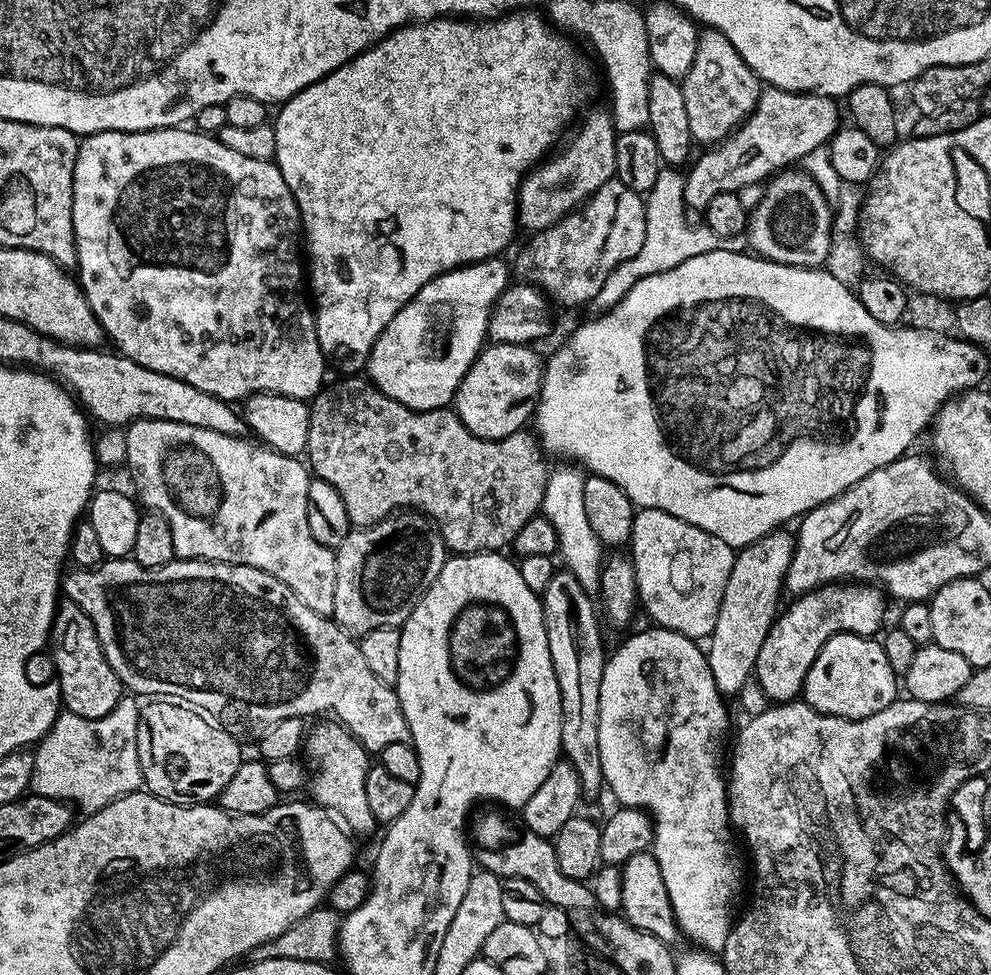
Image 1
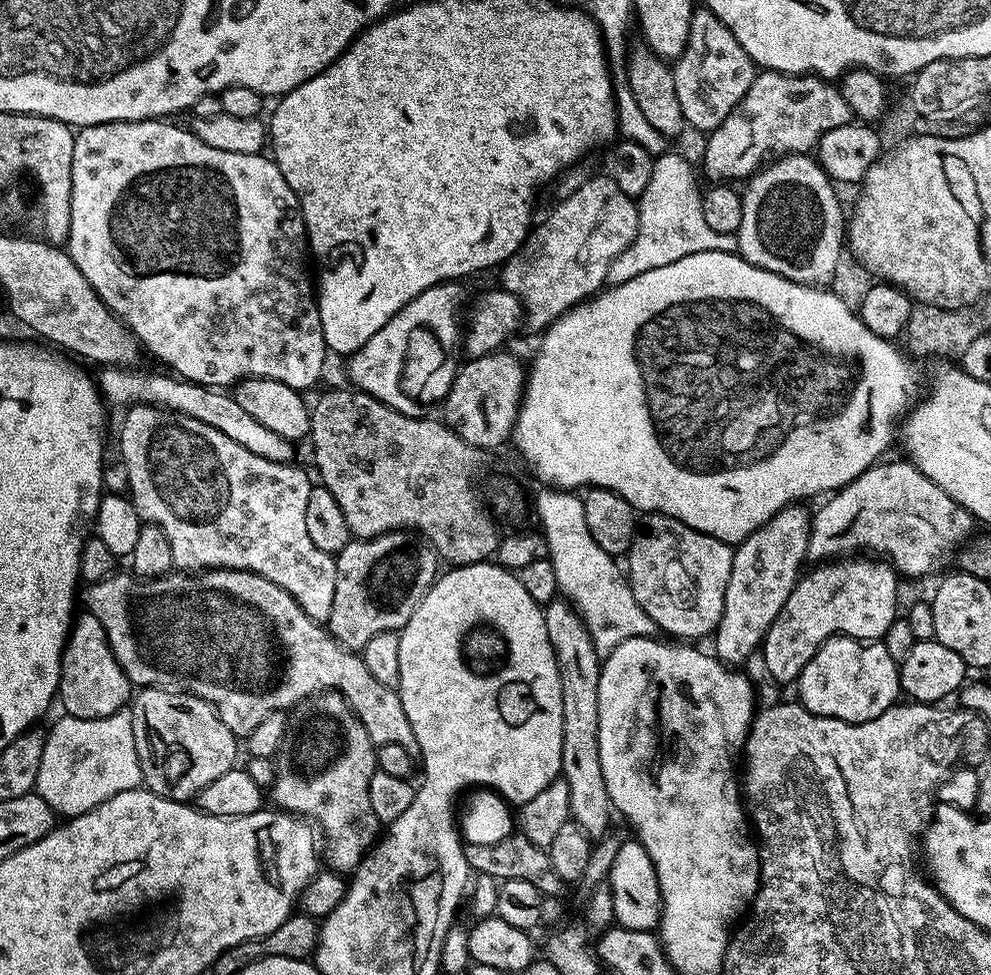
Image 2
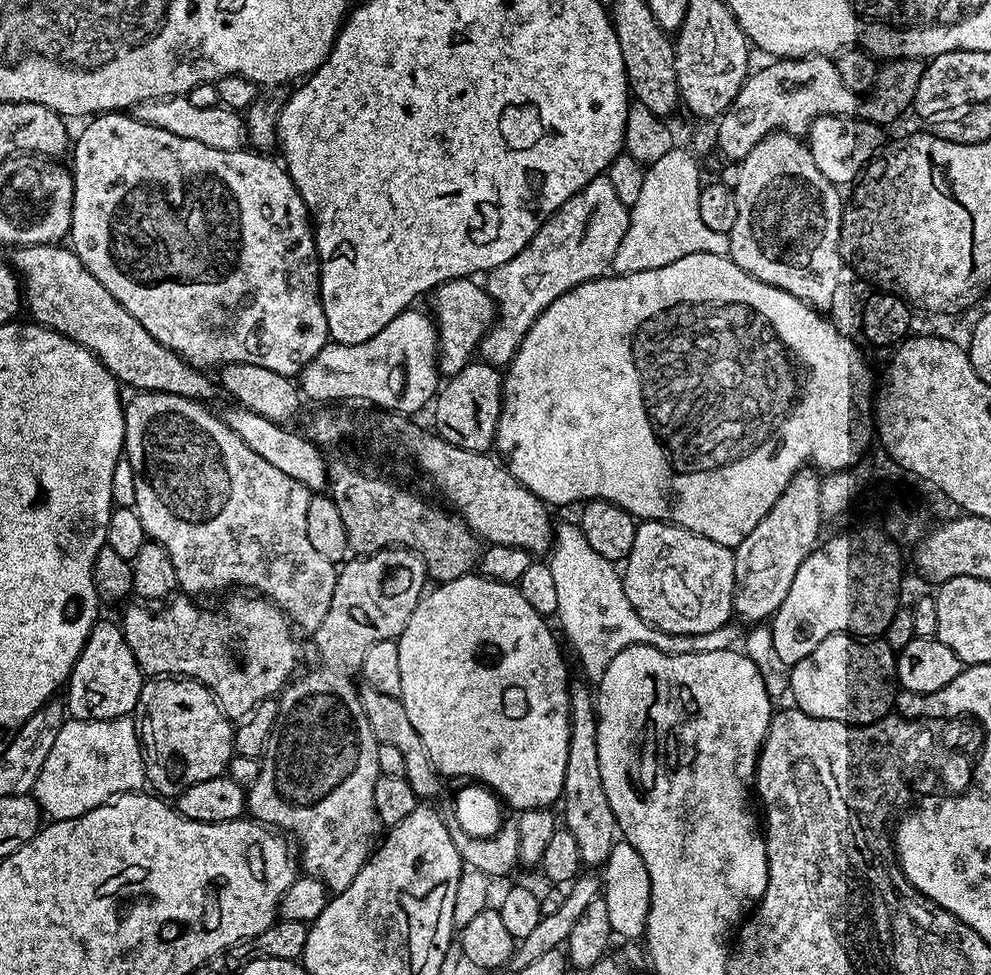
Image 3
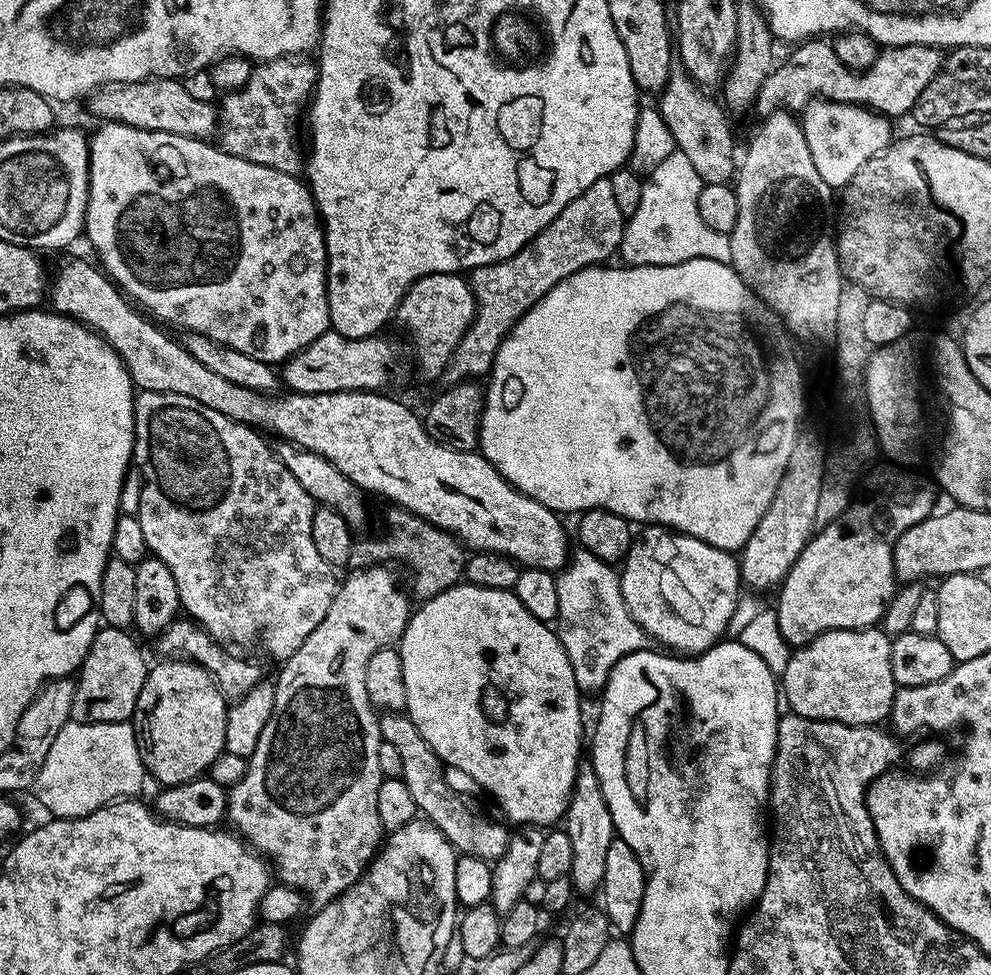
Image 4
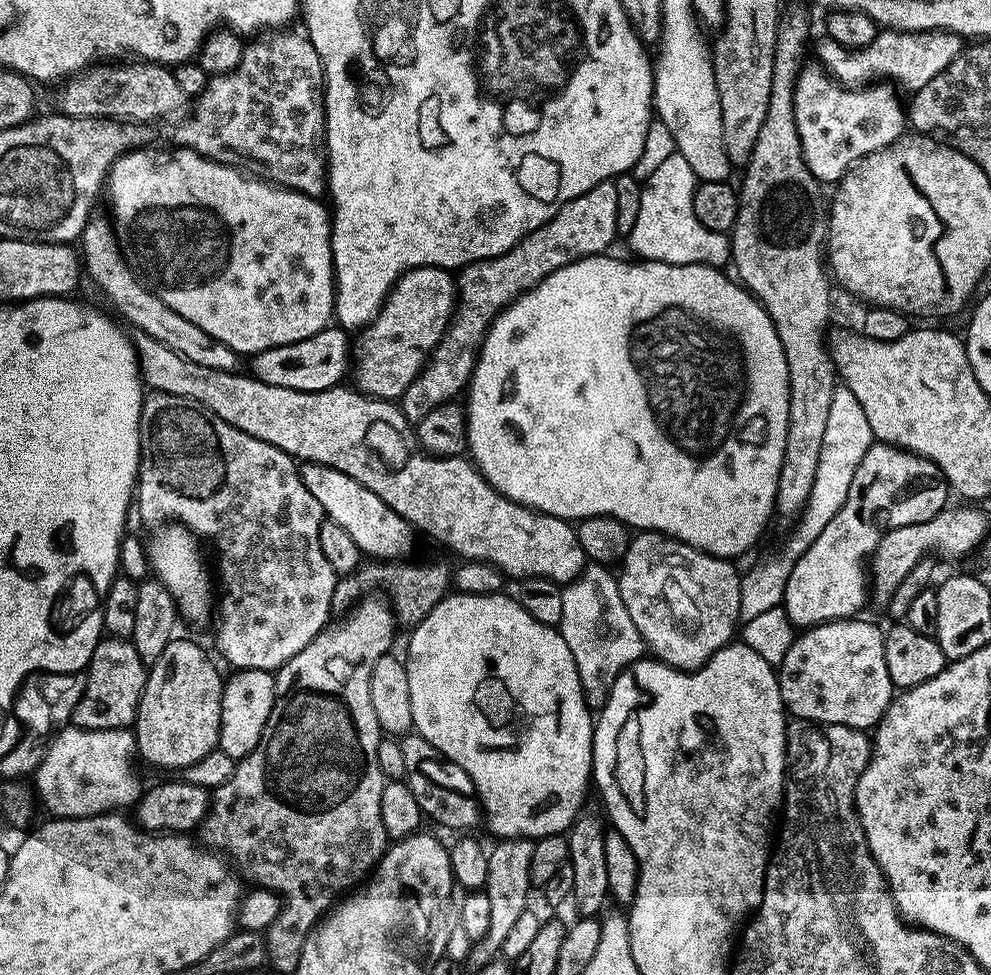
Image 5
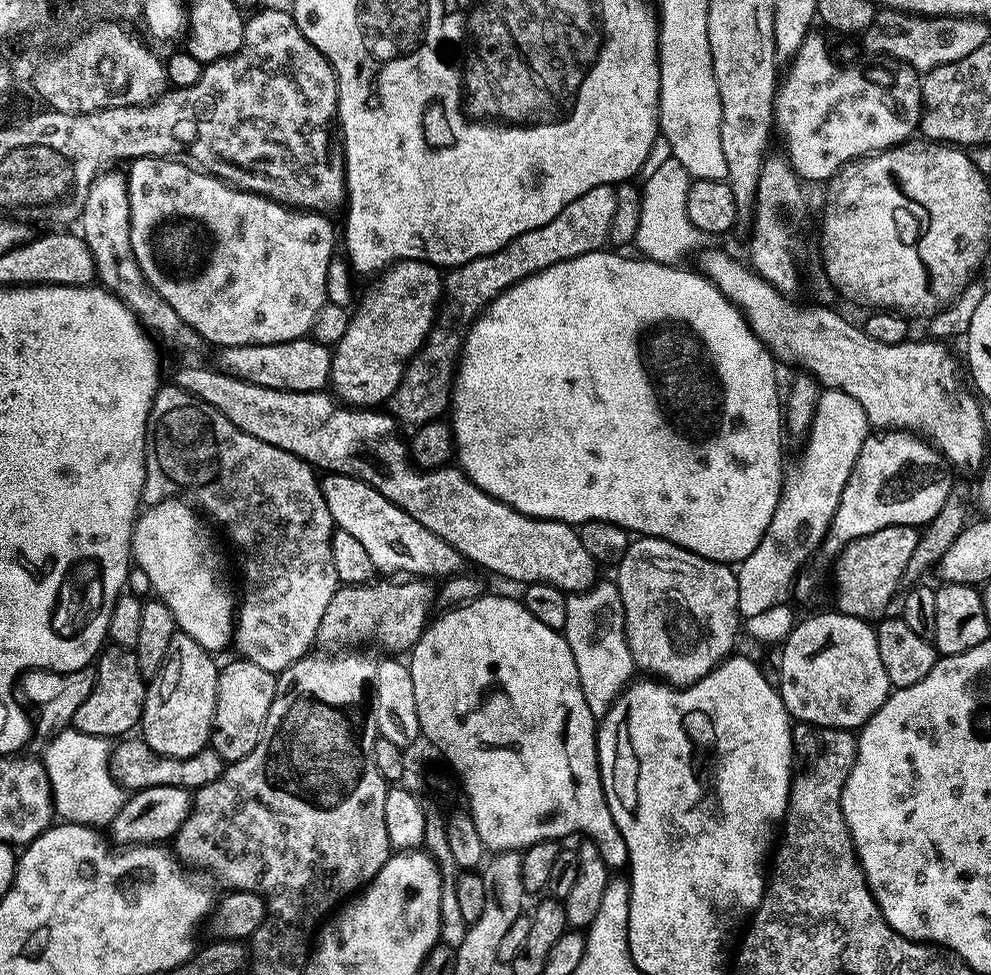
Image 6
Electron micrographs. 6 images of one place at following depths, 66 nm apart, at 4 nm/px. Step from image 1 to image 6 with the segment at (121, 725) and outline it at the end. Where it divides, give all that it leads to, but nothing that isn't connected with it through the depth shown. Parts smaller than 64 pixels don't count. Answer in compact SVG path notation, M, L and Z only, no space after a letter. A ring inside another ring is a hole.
M67 728L45 745L42 763L50 778L55 813L67 823L106 828L121 812L128 794L109 770L112 744L107 737Z

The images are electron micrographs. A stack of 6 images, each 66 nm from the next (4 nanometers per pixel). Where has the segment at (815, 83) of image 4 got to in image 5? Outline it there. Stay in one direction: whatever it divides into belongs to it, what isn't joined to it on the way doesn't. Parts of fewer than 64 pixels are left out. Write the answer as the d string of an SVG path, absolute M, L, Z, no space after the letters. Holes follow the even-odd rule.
M890 28L877 31L874 42L865 48L824 52L819 63L839 84L867 86L873 82L891 82L911 94L922 90L930 78L942 74L942 70L946 70L946 66L950 66L950 62L954 62L954 58L958 58L965 47L965 41L956 32L899 32Z

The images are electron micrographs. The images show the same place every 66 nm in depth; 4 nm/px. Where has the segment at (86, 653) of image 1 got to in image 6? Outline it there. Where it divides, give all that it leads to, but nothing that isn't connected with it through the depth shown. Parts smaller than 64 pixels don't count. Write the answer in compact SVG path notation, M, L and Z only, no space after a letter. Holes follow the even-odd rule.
M108 646L103 649L102 659L96 668L96 685L90 690L90 698L78 706L71 727L82 734L107 738L124 738L137 727L144 705L146 678L140 672L138 658L130 648Z

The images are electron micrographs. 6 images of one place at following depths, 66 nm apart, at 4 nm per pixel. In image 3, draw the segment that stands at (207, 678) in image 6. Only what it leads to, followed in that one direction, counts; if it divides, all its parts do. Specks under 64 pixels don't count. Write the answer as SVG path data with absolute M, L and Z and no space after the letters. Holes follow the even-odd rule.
M148 678L145 679L142 686L142 694L136 703L136 711L134 713L134 721L136 725L136 732L140 739L141 758L144 763L144 779L152 788L153 793L159 794L164 798L175 798L184 792L190 786L194 786L198 782L206 782L213 780L215 776L225 775L228 763L232 761L234 755L234 724L224 715L220 705L216 703L215 696L209 692L208 687L204 684L199 684L197 680L190 680L187 678Z

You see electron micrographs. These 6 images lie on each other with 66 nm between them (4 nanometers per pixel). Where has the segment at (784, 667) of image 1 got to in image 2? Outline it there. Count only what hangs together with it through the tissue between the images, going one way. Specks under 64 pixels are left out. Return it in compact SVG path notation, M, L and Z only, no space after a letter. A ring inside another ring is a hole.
M836 558L831 562L821 563L813 572L805 571L797 580L794 590L790 590L790 598L786 598L786 606L782 606L782 614L778 614L778 618L774 618L774 622L770 626L770 630L764 636L762 645L762 656L764 652L764 668L777 680L780 684L788 684L799 681L802 670L806 666L806 662L810 662L810 658L814 658L816 649L821 644L832 639L834 636L851 636L853 638L863 638L868 642L883 641L886 630L890 630L890 626L898 619L898 612L896 612L896 580L898 581L898 573L891 564L881 562L876 558Z

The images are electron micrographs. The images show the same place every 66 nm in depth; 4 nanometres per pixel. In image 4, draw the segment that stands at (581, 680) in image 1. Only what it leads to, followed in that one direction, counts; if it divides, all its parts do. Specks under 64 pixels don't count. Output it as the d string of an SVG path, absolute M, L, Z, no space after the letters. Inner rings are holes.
M584 762L577 767L576 781L572 787L568 811L564 813L562 830L570 834L572 853L574 853L568 871L573 889L584 896L590 895L591 892L599 893L605 876L609 875L606 858L610 854L612 841L617 839L617 835L614 818L610 818L610 806L606 806L606 794L602 794L602 786L591 763Z

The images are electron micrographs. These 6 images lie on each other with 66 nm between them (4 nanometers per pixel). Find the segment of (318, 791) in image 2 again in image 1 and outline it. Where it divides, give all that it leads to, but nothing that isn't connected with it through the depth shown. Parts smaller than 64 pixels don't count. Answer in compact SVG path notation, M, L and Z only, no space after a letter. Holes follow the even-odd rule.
M324 718L313 724L316 725L307 729L302 745L303 755L308 755L316 763L316 773L310 776L311 799L325 810L352 808L351 831L357 837L370 835L378 828L374 814L370 814L370 805L366 803L366 774L370 767L370 753L339 720Z

